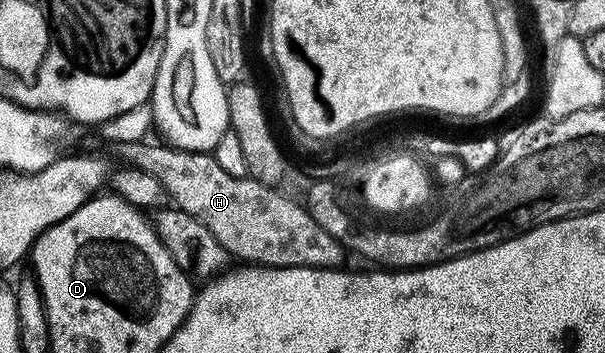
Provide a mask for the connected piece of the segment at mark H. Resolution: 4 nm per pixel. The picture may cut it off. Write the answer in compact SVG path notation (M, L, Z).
M122 141L116 144L115 151L122 164L143 169L143 173L151 173L159 185L163 185L166 196L172 206L183 213L195 217L195 221L203 221L211 233L215 233L215 241L223 245L223 249L245 265L259 267L323 267L337 269L345 259L346 248L342 240L336 239L327 229L320 227L309 216L308 210L300 202L295 203L285 195L280 195L278 188L268 187L250 177L231 177L219 166L219 161L208 151L181 151L177 147L162 145L160 142Z

